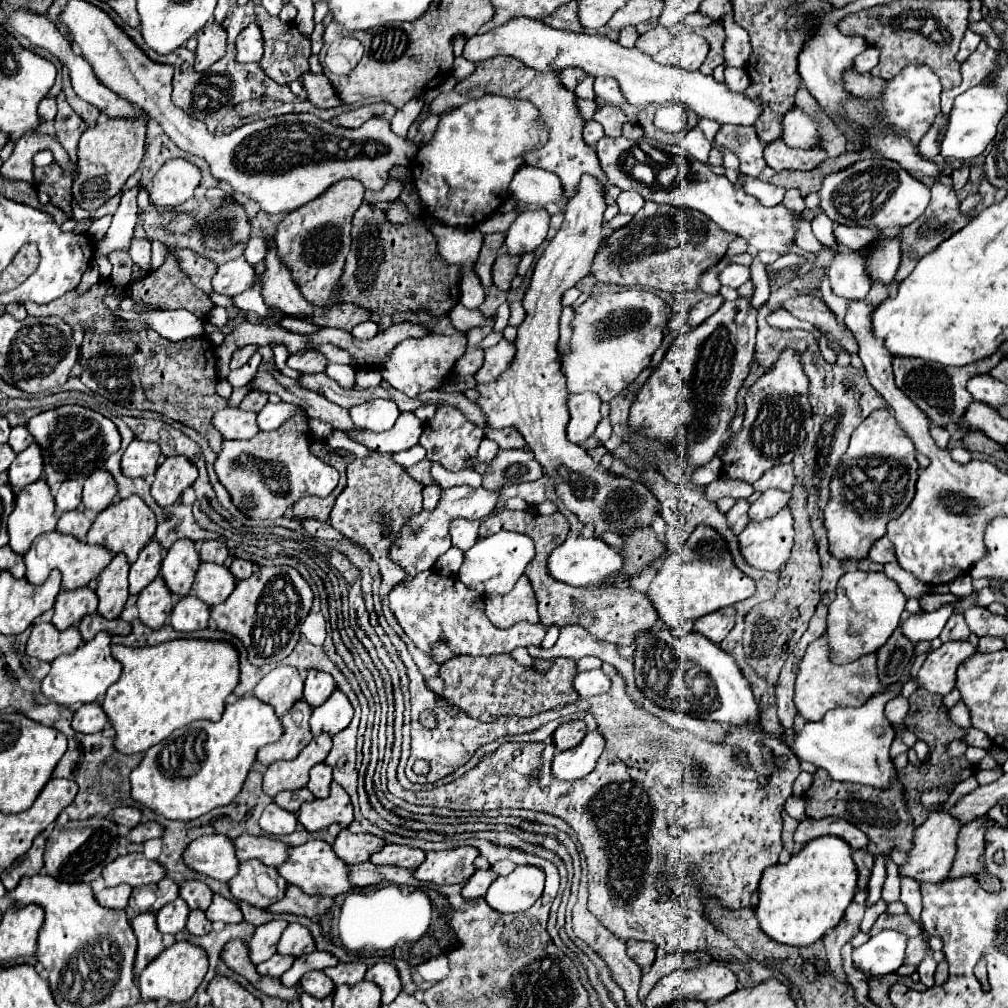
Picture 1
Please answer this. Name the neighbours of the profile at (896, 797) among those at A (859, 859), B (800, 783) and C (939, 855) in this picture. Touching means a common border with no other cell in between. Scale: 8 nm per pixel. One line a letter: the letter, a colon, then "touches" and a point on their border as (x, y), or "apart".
A: touches (870, 853)
B: touches (809, 786)
C: touches (911, 840)

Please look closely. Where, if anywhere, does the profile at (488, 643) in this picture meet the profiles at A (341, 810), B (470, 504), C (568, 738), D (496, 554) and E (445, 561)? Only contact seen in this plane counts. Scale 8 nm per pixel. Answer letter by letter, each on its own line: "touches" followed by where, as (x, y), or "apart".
A: apart
B: touches (416, 575)
C: apart
D: touches (469, 586)
E: touches (443, 574)

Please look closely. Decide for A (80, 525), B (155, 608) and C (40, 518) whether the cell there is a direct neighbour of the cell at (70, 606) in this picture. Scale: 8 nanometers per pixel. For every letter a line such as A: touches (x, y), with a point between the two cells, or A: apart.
A: apart
B: apart
C: apart

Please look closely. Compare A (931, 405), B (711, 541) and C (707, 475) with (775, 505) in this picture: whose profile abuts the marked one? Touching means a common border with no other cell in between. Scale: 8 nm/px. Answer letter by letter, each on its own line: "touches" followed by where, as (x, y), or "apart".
A: apart
B: apart
C: apart

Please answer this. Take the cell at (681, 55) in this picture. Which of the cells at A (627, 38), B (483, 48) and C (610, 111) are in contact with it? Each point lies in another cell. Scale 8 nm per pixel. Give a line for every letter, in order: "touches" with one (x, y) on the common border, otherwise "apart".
A: apart
B: touches (672, 65)
C: apart

